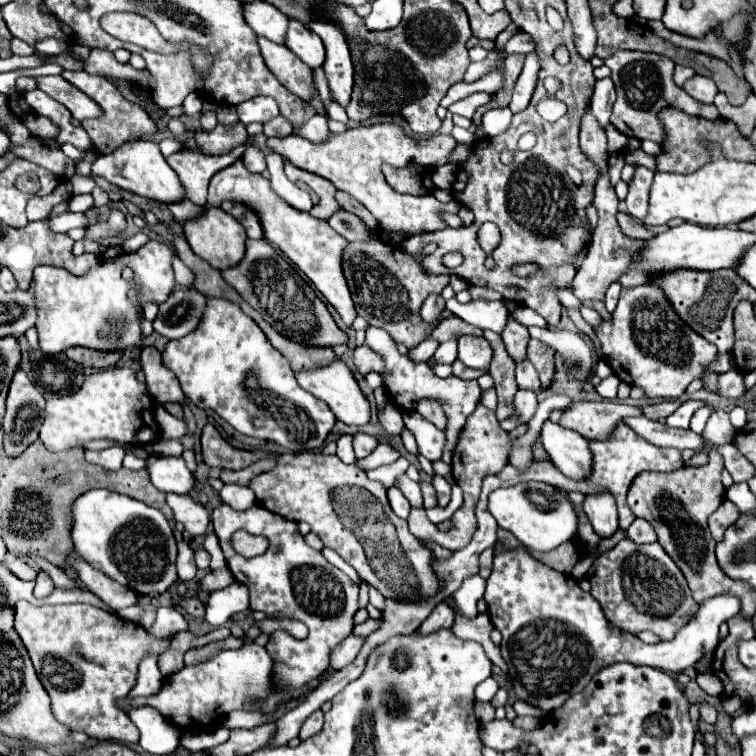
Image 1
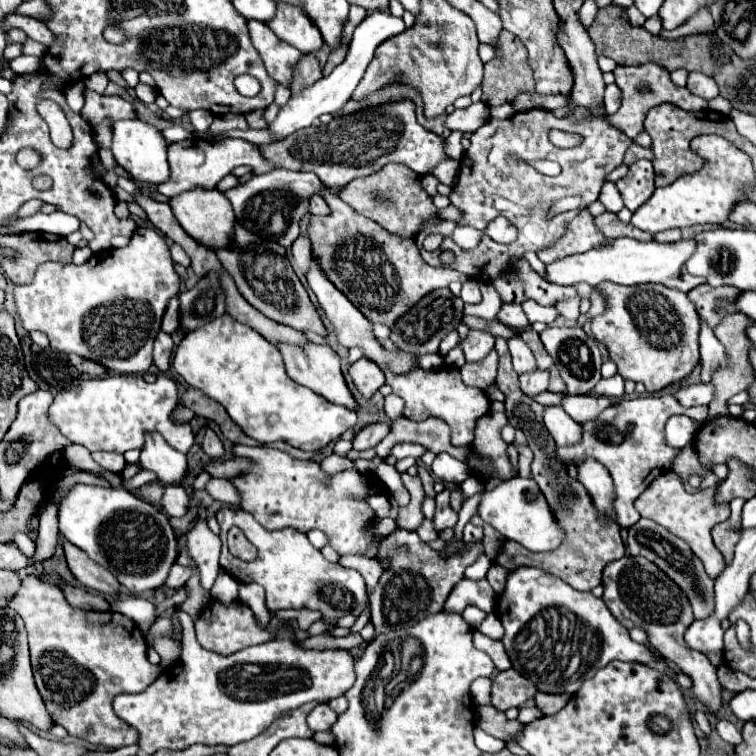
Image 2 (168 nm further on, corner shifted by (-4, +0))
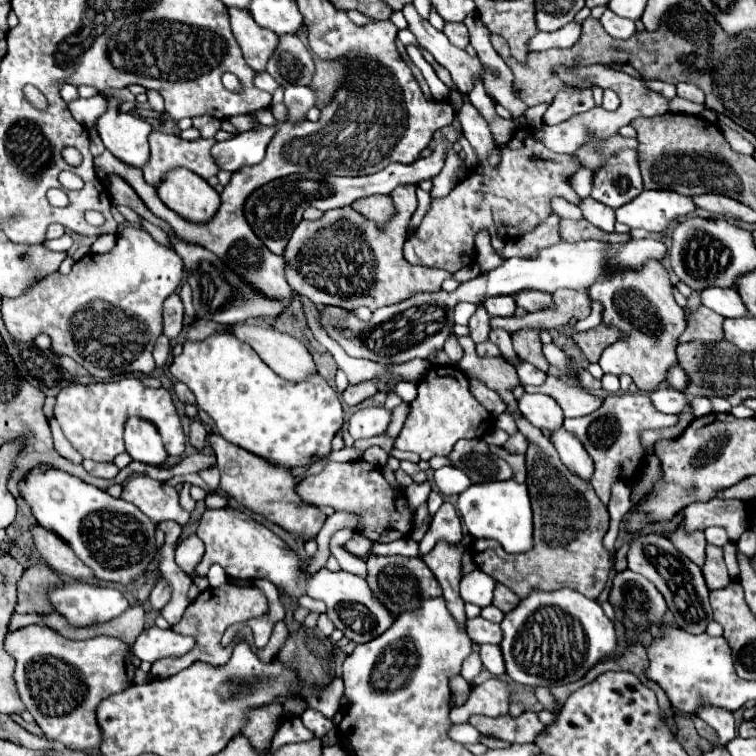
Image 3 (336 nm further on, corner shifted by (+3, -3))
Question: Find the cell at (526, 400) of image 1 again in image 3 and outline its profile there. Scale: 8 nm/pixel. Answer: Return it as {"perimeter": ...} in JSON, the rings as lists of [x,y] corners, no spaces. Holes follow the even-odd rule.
{"perimeter":[[[525,361],[517,367],[517,375],[519,375],[521,385],[541,385],[547,377],[543,371],[539,371],[537,367],[533,367],[531,363],[525,363]]]}

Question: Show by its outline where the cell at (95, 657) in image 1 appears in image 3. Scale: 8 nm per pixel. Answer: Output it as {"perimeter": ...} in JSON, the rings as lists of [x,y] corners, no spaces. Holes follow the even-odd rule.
{"perimeter":[[[37,623],[13,631],[13,653],[17,661],[15,683],[19,697],[43,733],[69,749],[97,751],[101,729],[97,729],[97,705],[135,683],[137,667],[129,659],[129,647],[109,635],[73,641],[51,627]]]}

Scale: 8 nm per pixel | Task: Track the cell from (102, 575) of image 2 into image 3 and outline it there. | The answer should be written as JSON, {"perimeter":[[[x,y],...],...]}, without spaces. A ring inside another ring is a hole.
{"perimeter":[[[37,525],[33,529],[33,539],[35,539],[35,545],[37,545],[41,557],[57,573],[61,573],[69,579],[75,579],[75,581],[95,579],[95,573],[87,565],[83,565],[83,561],[77,559],[73,549],[65,541],[61,541],[55,533]]]}

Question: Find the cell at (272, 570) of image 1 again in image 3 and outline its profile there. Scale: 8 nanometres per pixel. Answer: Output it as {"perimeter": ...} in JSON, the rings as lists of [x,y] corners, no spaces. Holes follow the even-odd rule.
{"perimeter":[[[233,507],[207,509],[199,521],[197,537],[205,543],[205,555],[197,567],[199,575],[207,575],[209,567],[213,563],[219,563],[231,579],[241,581],[267,579],[273,585],[277,585],[277,589],[291,601],[299,601],[301,595],[319,599],[327,605],[325,613],[335,623],[335,627],[341,629],[345,637],[355,643],[365,643],[371,641],[373,637],[379,637],[393,623],[393,617],[371,593],[365,579],[347,571],[329,569],[309,573],[307,571],[309,563],[301,559],[281,537],[277,537],[273,531],[269,531],[255,519],[243,517],[243,511],[239,509]]]}

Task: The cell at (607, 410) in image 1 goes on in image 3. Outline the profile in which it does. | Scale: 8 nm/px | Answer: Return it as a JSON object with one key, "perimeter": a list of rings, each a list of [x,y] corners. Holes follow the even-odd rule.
{"perimeter":[[[547,377],[547,381],[541,387],[525,387],[527,393],[543,393],[553,397],[559,407],[563,409],[565,417],[585,417],[601,407],[601,397],[589,393],[587,389],[581,389],[577,385],[563,383],[557,377]]]}

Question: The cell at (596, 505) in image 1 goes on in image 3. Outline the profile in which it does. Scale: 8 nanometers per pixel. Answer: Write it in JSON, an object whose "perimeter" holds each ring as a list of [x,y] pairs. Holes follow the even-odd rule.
{"perimeter":[[[561,427],[559,431],[551,433],[551,441],[553,441],[557,453],[561,455],[561,461],[565,463],[565,467],[571,473],[577,473],[577,477],[581,477],[585,481],[589,481],[593,477],[593,471],[595,471],[593,459],[569,431],[565,431]]]}

